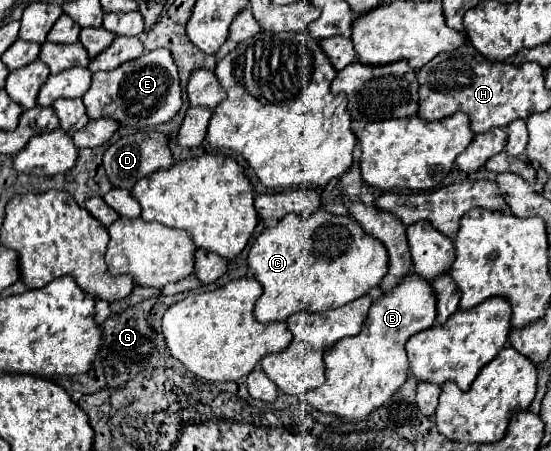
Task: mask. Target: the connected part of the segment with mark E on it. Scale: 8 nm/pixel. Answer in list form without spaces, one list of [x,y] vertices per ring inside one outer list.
[[[152,50],[136,60],[118,66],[112,72],[94,72],[92,86],[82,96],[82,100],[92,120],[108,116],[118,120],[122,126],[158,126],[172,120],[182,106],[178,70],[168,50]]]

